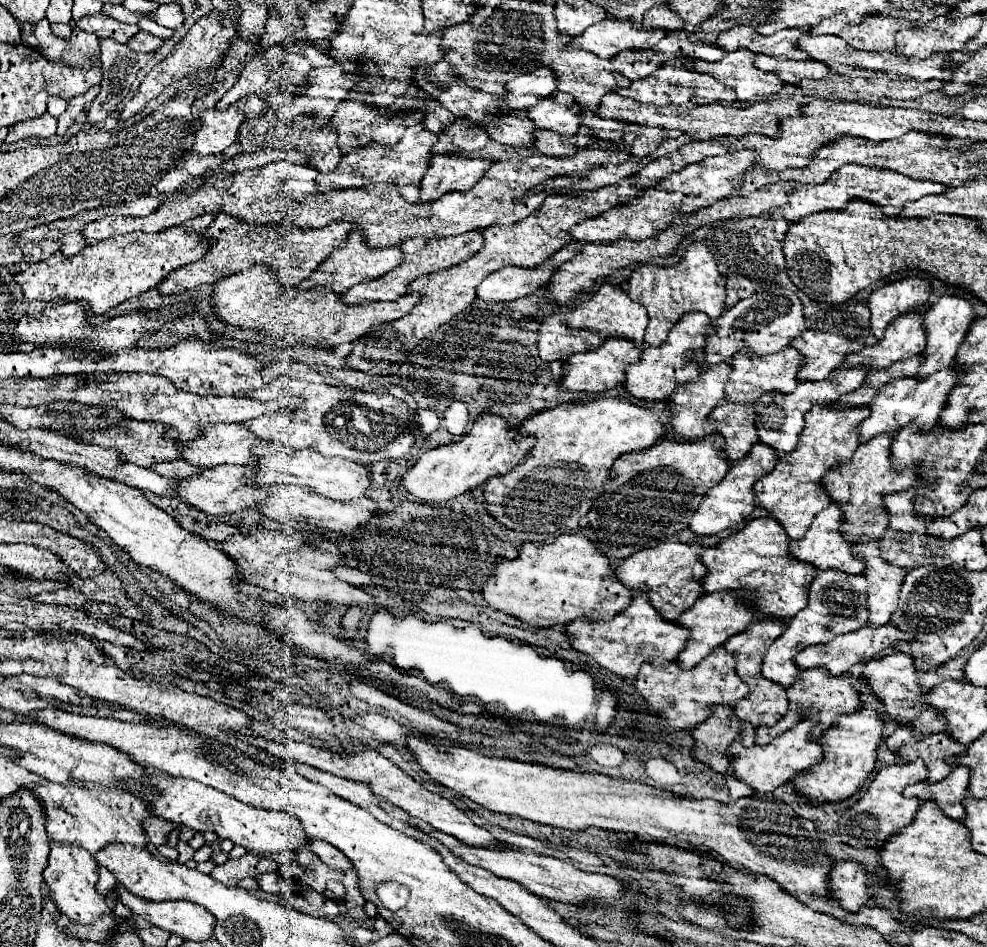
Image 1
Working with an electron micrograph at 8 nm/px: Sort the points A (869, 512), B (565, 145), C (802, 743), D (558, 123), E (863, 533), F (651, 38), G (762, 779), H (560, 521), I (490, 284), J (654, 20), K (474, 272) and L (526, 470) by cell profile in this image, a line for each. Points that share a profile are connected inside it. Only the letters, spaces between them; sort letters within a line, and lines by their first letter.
A E
B
C G
D
F
H L
I
J
K

